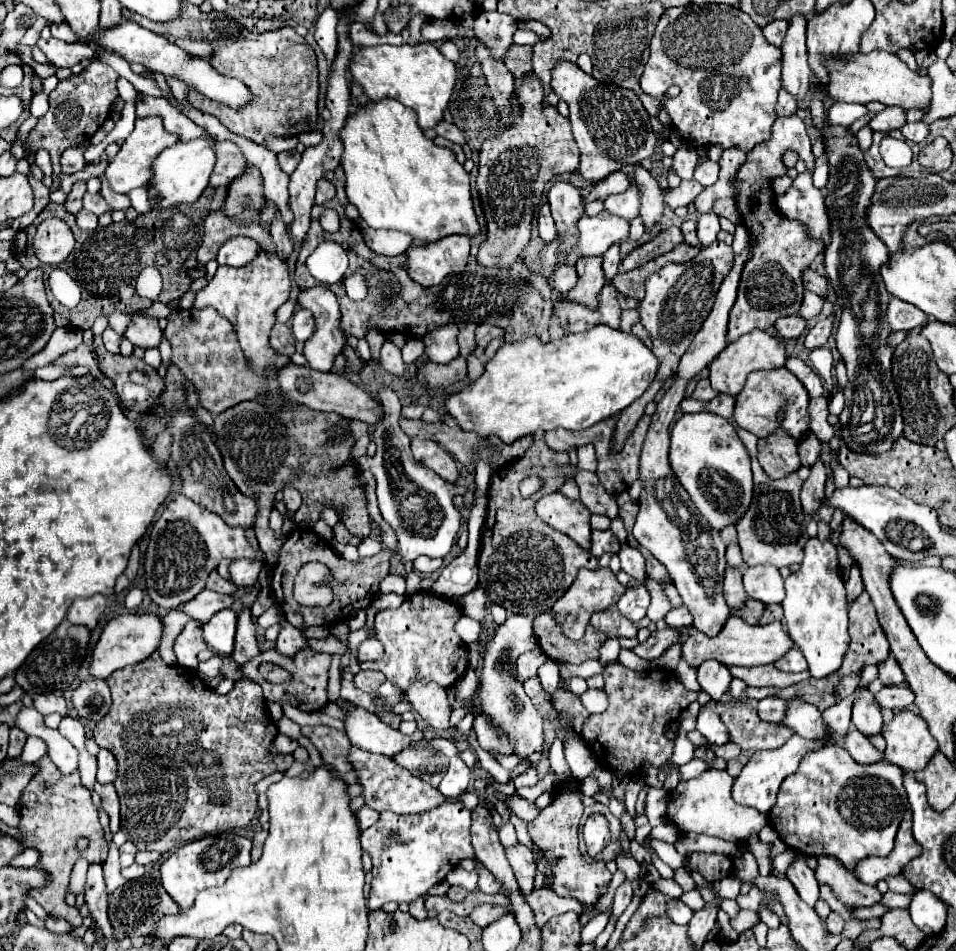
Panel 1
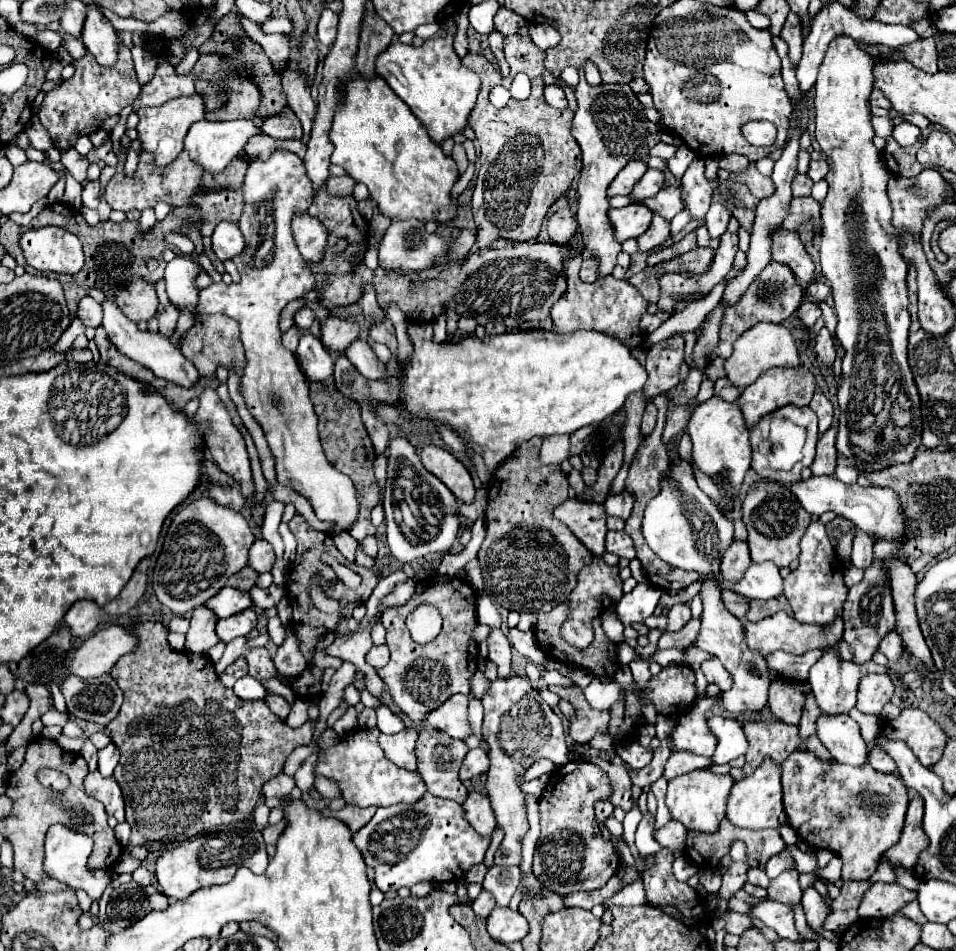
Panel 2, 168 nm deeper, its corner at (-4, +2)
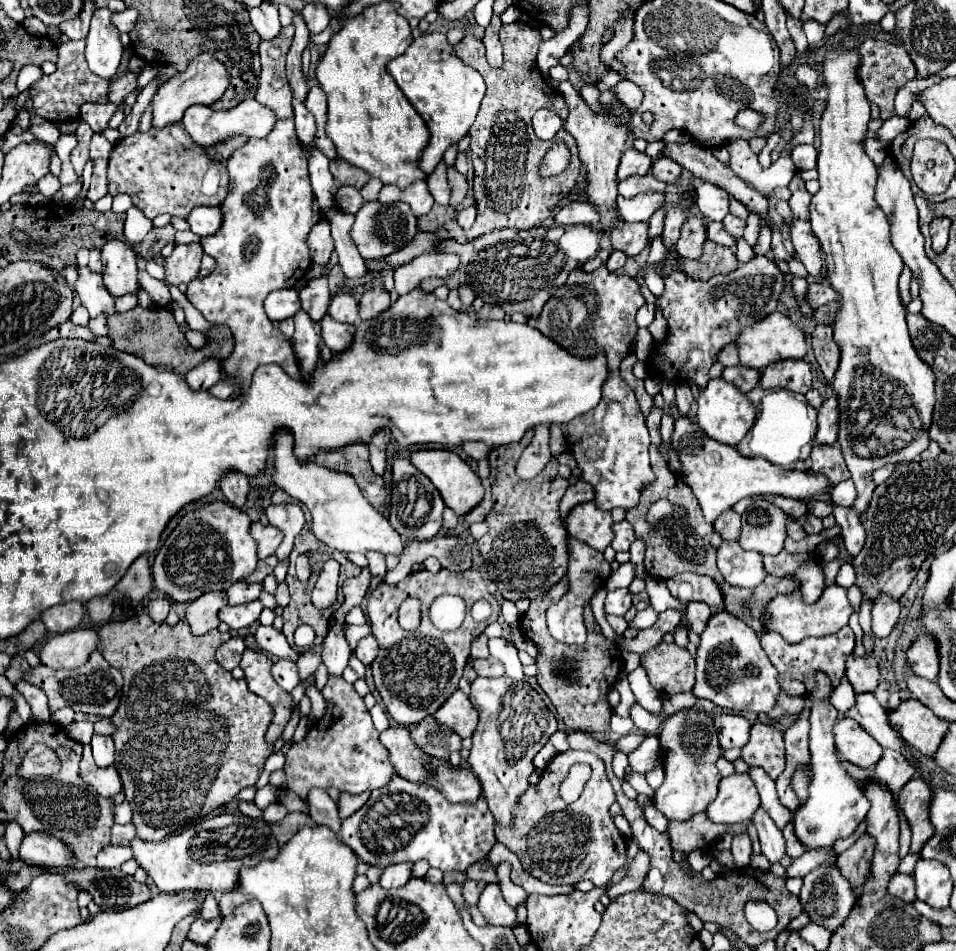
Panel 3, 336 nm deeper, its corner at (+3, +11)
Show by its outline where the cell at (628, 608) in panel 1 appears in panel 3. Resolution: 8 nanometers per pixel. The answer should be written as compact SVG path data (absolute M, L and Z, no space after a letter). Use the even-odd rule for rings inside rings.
M627 588L613 590L607 594L607 600L605 600L605 612L607 614L623 616L629 608L631 608L631 592Z

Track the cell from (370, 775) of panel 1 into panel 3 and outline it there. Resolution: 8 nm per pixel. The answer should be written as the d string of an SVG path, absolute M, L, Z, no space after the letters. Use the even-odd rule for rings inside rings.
M329 674L321 694L327 704L323 718L285 754L287 760L283 770L287 774L287 788L299 798L307 798L311 788L337 788L339 792L361 794L385 786L395 770L389 762L387 748L379 742L379 732L371 722L363 698L355 692L353 684L347 684L341 676L333 674Z

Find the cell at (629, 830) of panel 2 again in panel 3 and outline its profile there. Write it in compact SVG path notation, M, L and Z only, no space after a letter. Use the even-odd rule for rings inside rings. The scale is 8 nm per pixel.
M616 752L613 758L612 767L614 774L621 780L621 782L626 782L625 780L625 768L628 766L628 757L622 752Z

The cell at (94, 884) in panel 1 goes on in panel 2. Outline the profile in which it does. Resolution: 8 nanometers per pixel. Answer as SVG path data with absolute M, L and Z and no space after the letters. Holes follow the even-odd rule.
M52 825L46 833L46 857L44 857L44 871L66 883L72 889L84 889L94 901L98 901L104 893L104 889L112 881L112 873L108 869L100 871L88 871L86 859L92 853L92 839L86 837L86 833L78 833L76 829L66 829L66 825Z

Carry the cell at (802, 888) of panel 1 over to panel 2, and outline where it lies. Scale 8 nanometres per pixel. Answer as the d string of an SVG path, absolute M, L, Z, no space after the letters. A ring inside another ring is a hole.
M808 887L804 889L804 897L802 897L802 909L806 913L806 921L812 929L822 931L822 925L830 913L830 909L826 909L826 901L822 899L822 895L814 889Z

